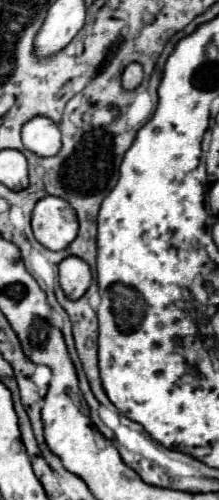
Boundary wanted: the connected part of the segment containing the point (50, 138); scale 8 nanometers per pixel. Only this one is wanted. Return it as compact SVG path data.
M35 117L23 125L23 145L39 157L53 157L61 149L61 133L55 121Z

